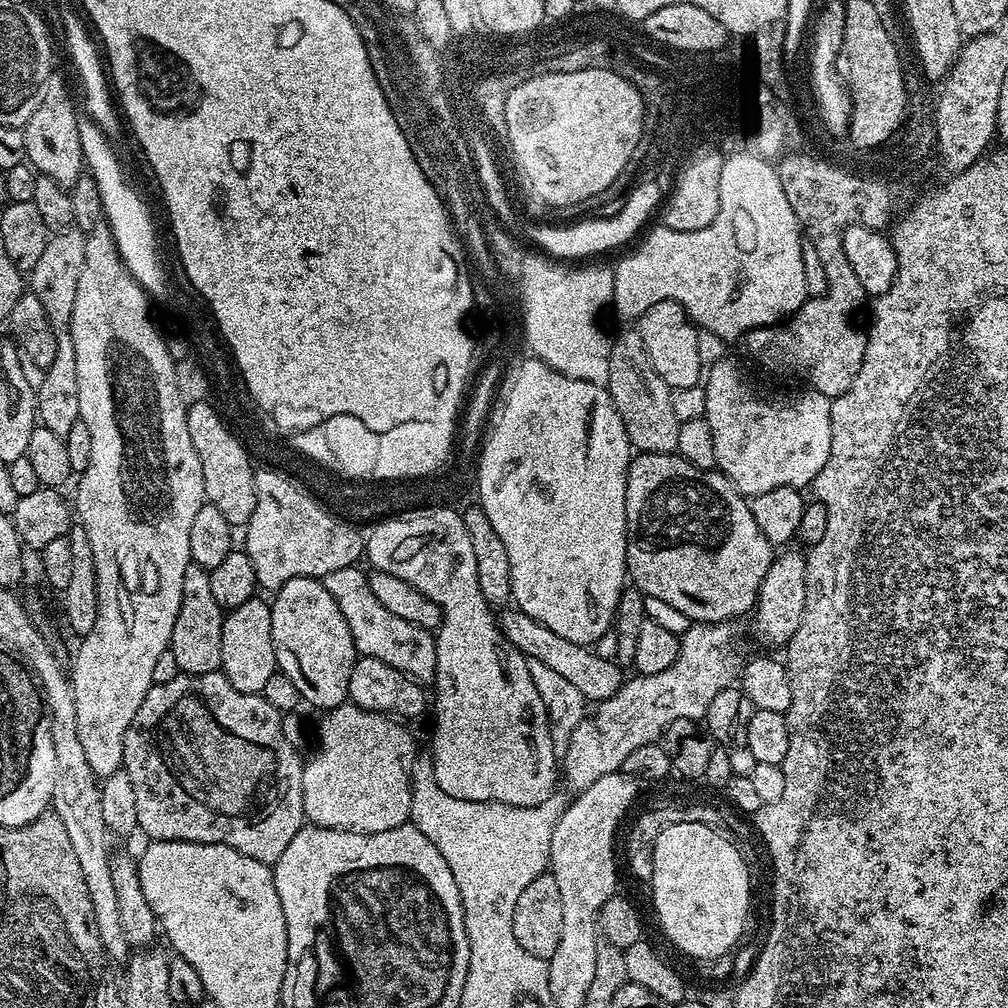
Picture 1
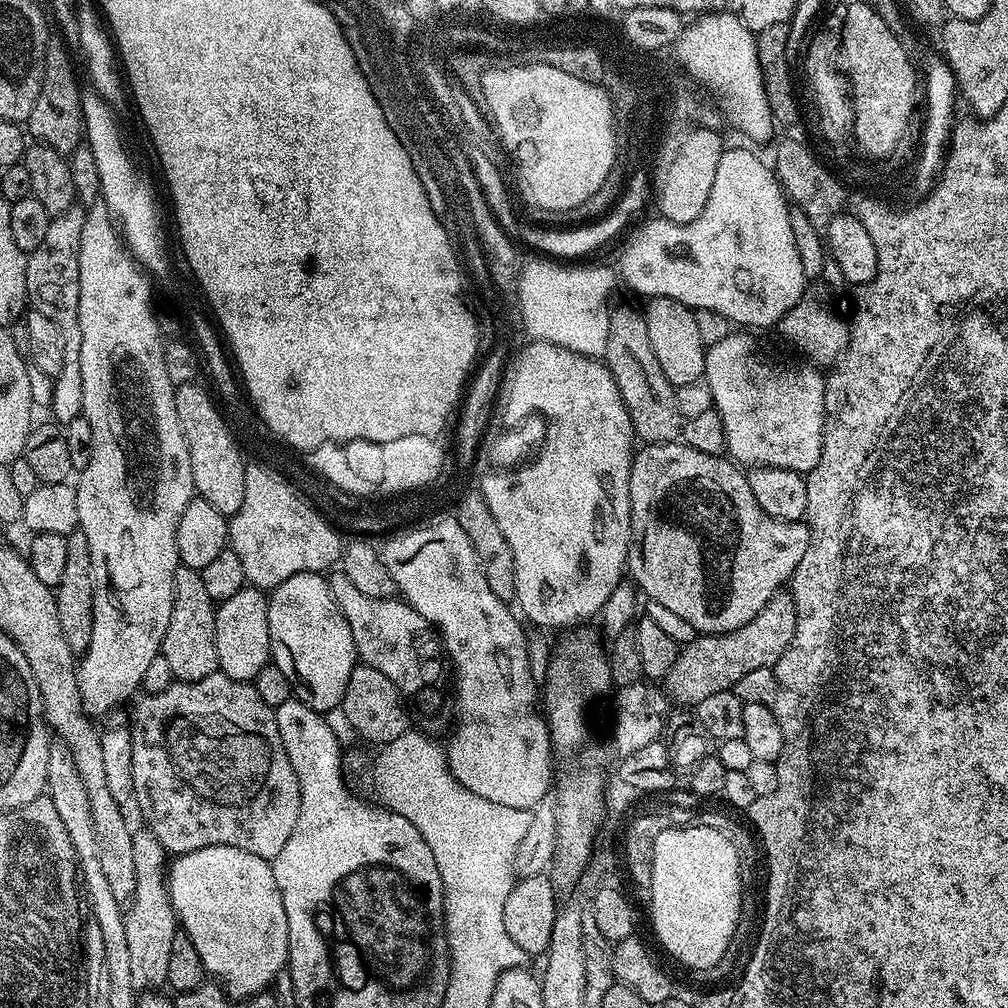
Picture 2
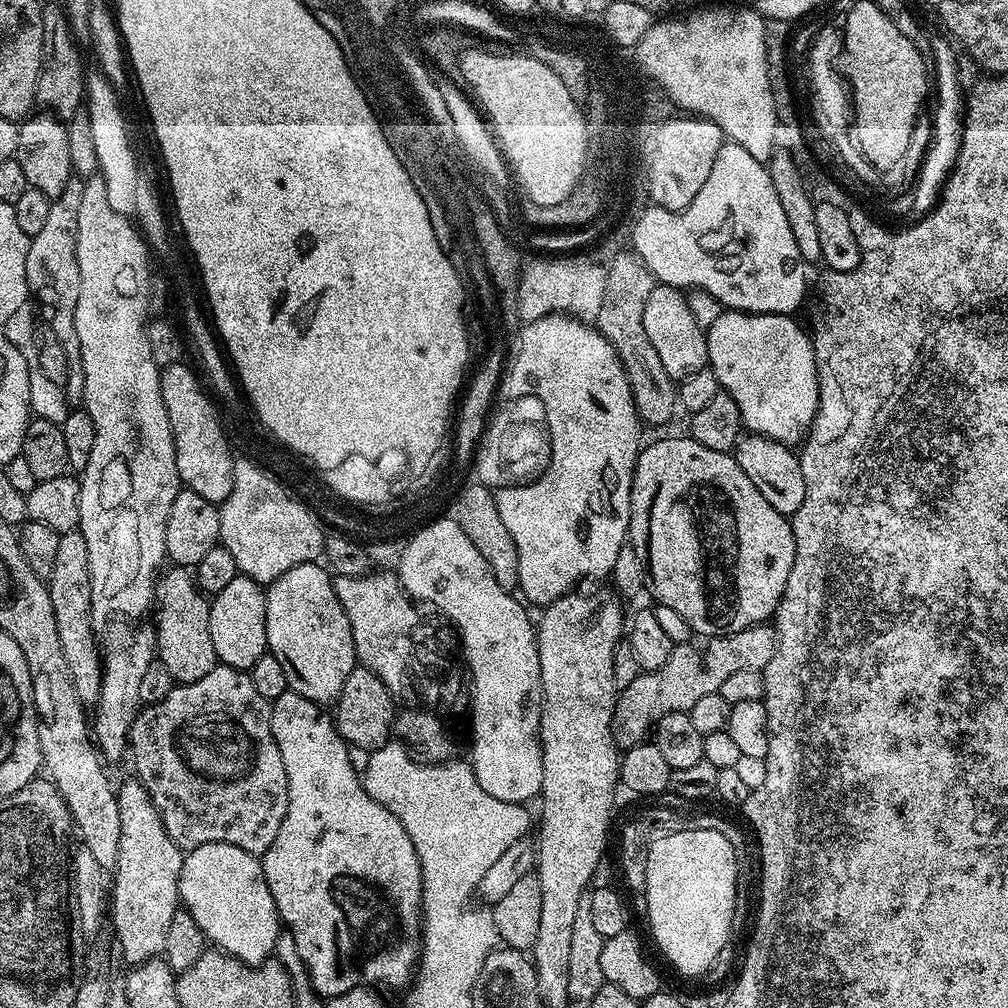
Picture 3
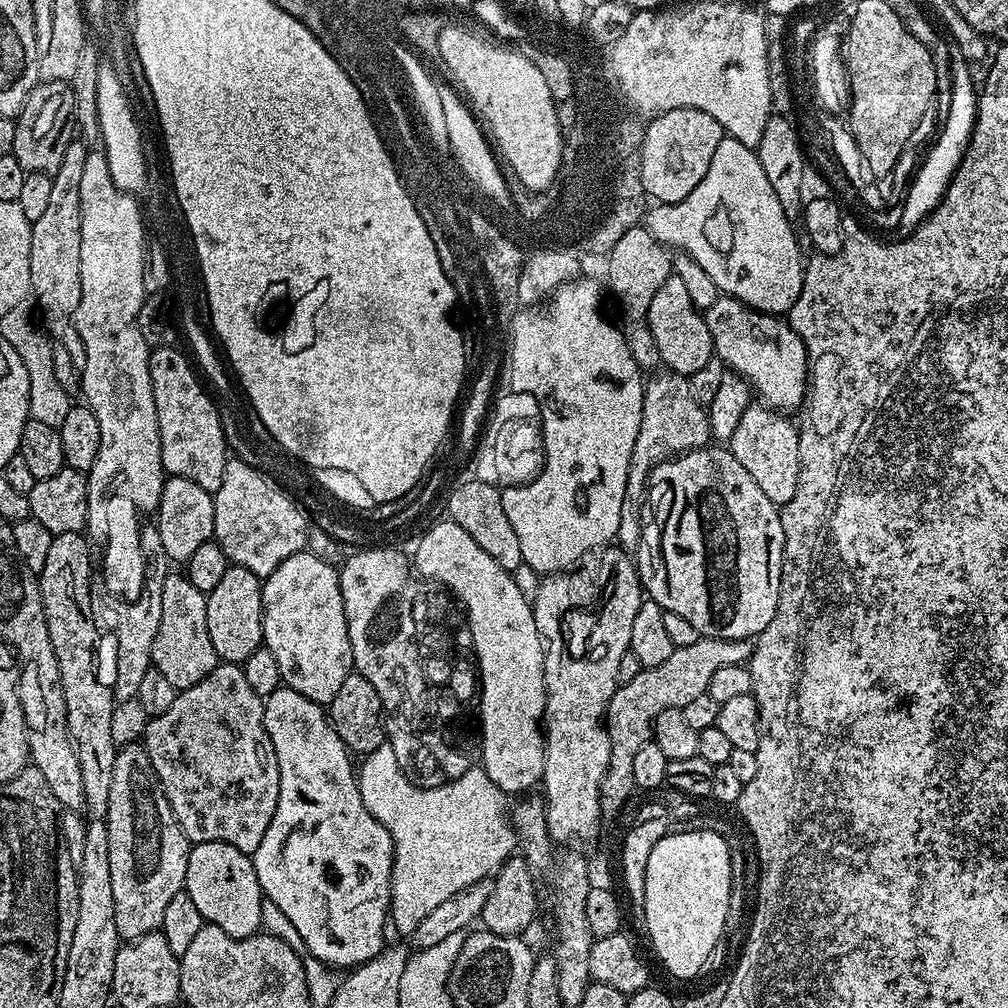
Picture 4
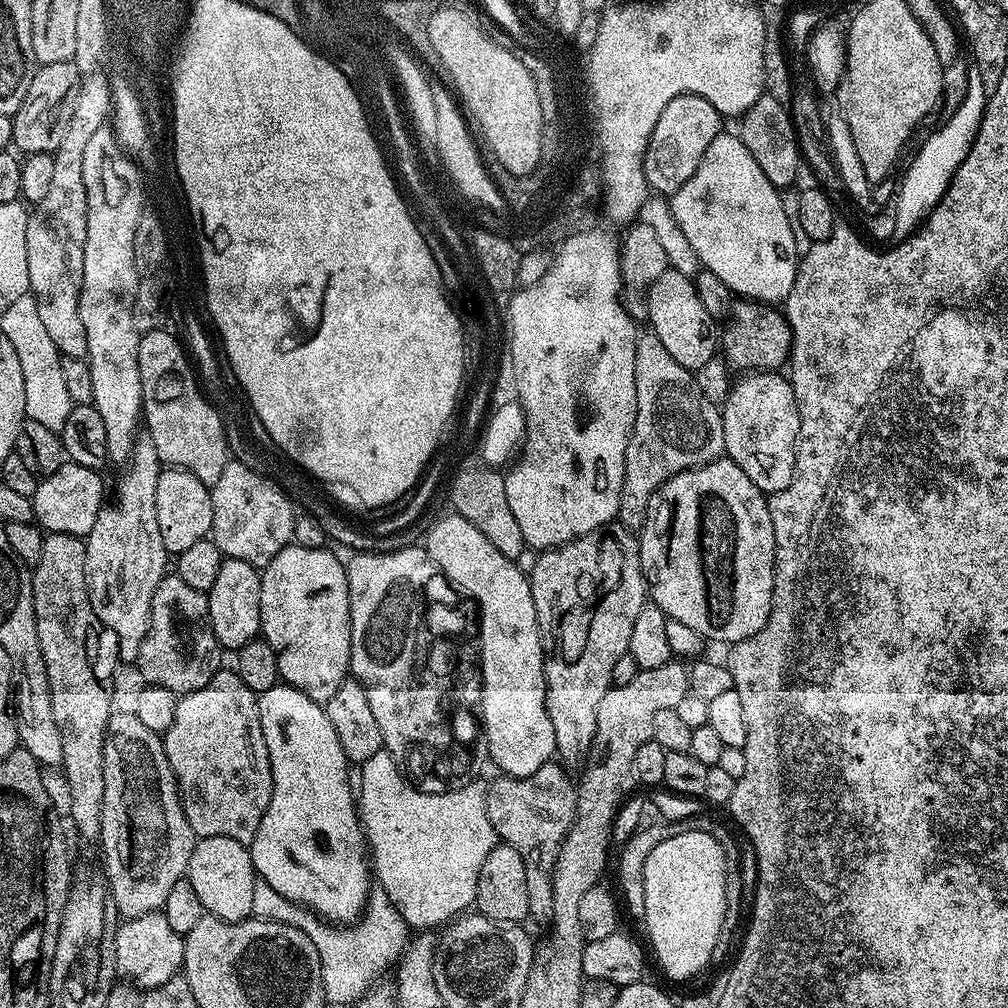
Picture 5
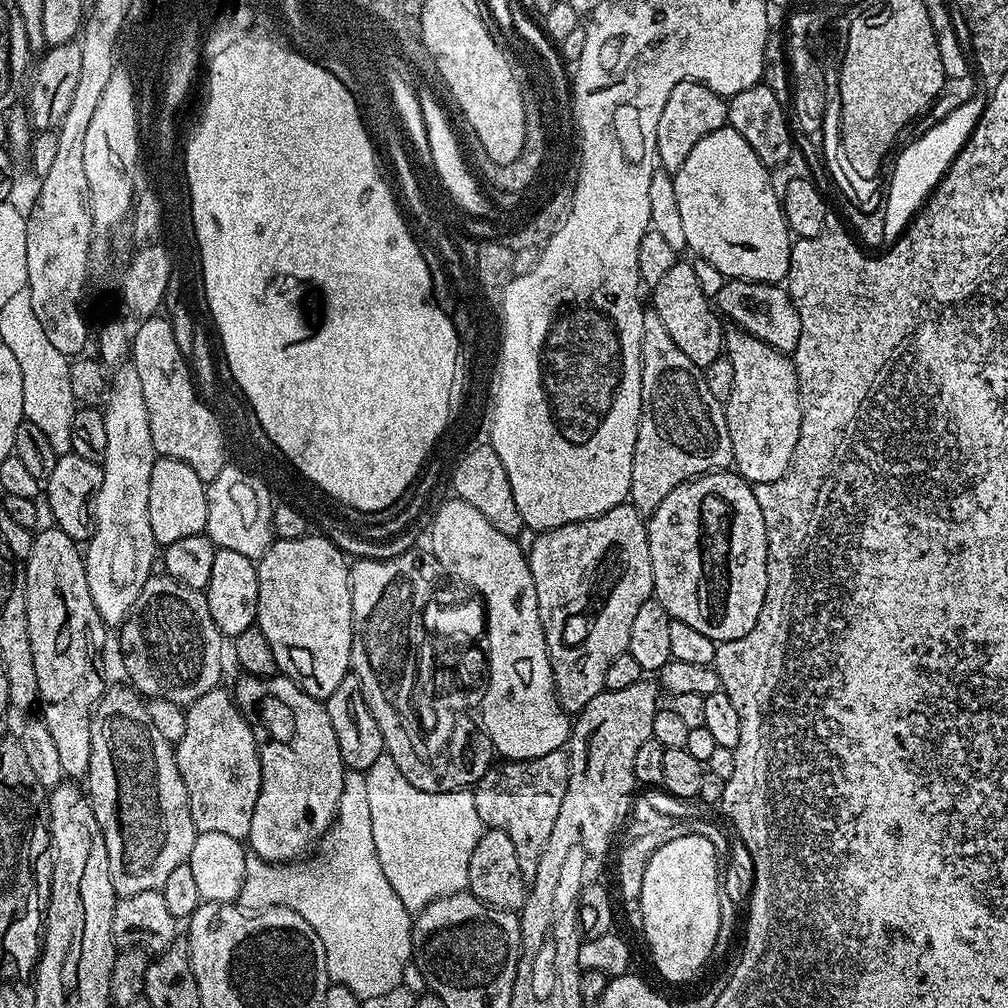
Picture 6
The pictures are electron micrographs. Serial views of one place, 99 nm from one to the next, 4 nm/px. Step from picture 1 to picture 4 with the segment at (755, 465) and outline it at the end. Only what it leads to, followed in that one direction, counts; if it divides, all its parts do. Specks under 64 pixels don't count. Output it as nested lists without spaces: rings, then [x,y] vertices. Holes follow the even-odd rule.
[[[723,294],[717,295],[714,306],[703,309],[702,315],[712,335],[715,355],[731,371],[743,376],[767,407],[799,409],[805,403],[806,389],[810,384],[808,355],[802,338],[798,338],[787,319],[755,311],[733,296]]]

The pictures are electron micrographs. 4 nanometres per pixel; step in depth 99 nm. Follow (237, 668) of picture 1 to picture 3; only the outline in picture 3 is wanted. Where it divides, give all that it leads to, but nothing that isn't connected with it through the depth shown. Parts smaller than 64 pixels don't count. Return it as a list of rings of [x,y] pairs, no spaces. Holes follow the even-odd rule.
[[[237,575],[230,583],[211,597],[208,605],[210,614],[210,642],[214,642],[214,654],[219,663],[251,670],[254,662],[268,652],[266,638],[266,598],[265,585],[254,582],[254,578]]]

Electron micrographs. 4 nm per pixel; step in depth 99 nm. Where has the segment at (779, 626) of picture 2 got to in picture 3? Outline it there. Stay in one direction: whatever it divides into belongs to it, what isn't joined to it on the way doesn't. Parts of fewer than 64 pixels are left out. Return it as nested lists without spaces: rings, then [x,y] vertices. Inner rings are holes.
[[[768,624],[756,625],[732,635],[710,636],[699,642],[675,645],[670,658],[666,658],[666,663],[658,666],[658,670],[641,672],[630,686],[619,689],[616,708],[612,711],[612,737],[616,740],[617,749],[627,750],[645,743],[663,716],[671,712],[687,713],[694,702],[706,698],[706,694],[719,692],[727,678],[737,671],[763,671],[775,649],[775,629]]]

